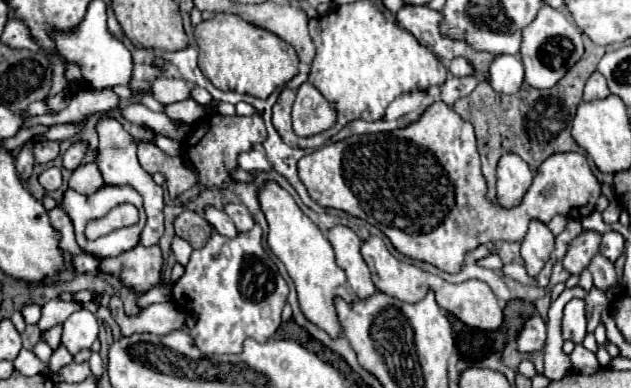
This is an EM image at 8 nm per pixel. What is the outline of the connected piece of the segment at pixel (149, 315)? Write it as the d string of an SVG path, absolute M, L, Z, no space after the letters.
M111 296L109 310L117 324L121 326L121 334L129 336L133 333L151 333L164 336L183 328L185 312L175 306L175 302L159 302L143 309L137 316L125 316L123 302L119 296Z

